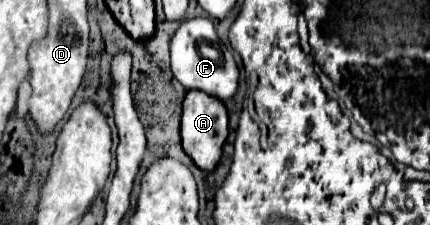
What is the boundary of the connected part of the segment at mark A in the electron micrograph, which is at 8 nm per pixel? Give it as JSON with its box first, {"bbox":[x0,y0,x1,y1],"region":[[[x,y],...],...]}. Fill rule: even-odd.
{"bbox":[180,90,228,172],"region":[[[190,90],[184,98],[180,134],[182,134],[182,148],[194,160],[194,164],[204,172],[216,170],[220,156],[222,156],[222,146],[228,138],[228,114],[226,114],[222,100],[206,94],[206,92]]]}

